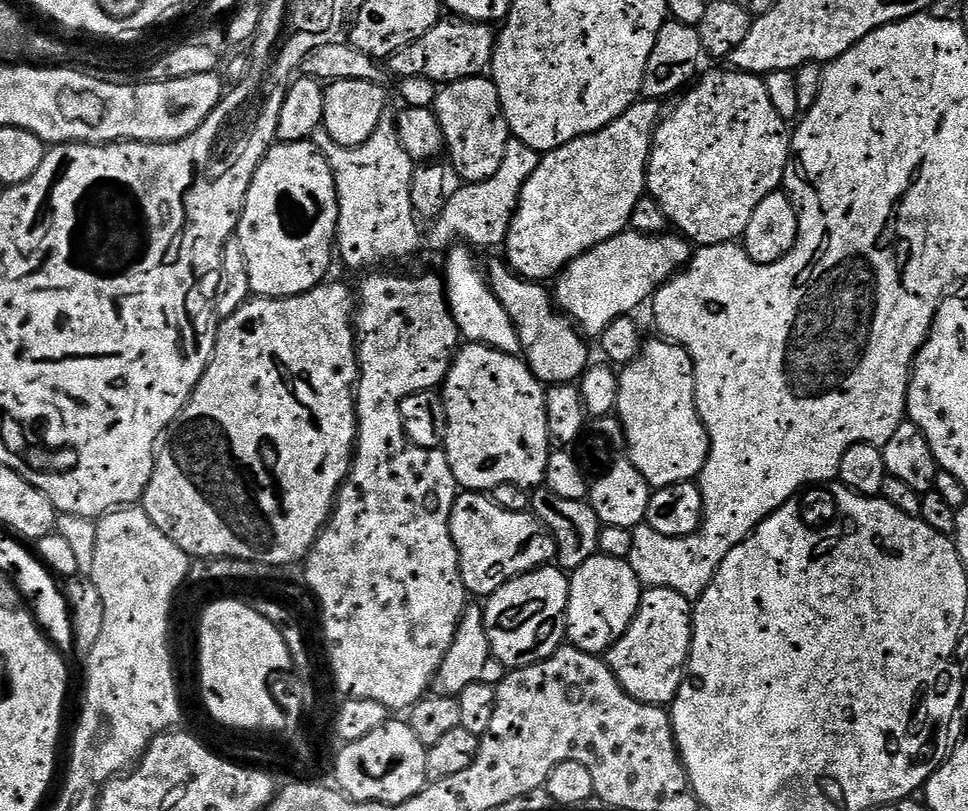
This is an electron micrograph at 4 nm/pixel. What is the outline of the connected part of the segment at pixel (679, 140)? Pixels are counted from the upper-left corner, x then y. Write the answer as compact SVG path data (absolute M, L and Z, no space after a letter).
M705 71L703 75L675 101L675 103L677 102L676 109L674 109L669 116L667 113L667 115L661 119L660 123L656 126L656 133L652 135L652 153L648 159L647 195L656 200L657 206L664 212L667 223L671 225L672 228L673 226L676 227L673 229L675 229L677 233L683 234L696 246L726 244L739 241L741 237L743 237L746 226L750 226L750 217L754 214L754 210L758 210L758 202L762 202L762 198L766 198L771 192L777 191L777 189L783 185L784 173L789 171L790 168L790 153L792 152L790 124L789 121L783 120L778 114L778 110L774 110L774 106L770 103L770 94L766 94L766 86L764 85L763 79L752 72L727 71L728 72L708 73Z

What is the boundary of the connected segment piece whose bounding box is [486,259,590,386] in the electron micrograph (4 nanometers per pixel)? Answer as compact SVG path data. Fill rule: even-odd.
M503 259L487 265L488 284L494 290L494 298L502 302L510 322L518 330L520 351L537 380L545 386L570 384L579 381L590 366L585 337L565 313L558 310L554 296L543 283L533 282L516 275Z

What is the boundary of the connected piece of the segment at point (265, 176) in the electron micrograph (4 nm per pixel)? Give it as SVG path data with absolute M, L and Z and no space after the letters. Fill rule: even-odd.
M311 140L273 144L250 182L240 225L236 227L235 235L246 258L246 274L250 274L251 295L256 298L279 298L297 296L315 288L327 277L324 275L332 264L332 256L334 260L337 226L336 179L328 159Z

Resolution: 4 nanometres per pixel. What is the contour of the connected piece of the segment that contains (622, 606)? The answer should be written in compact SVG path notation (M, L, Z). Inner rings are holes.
M599 554L591 556L571 573L568 582L568 613L564 619L566 640L583 652L607 653L626 634L640 605L642 585L627 560Z

